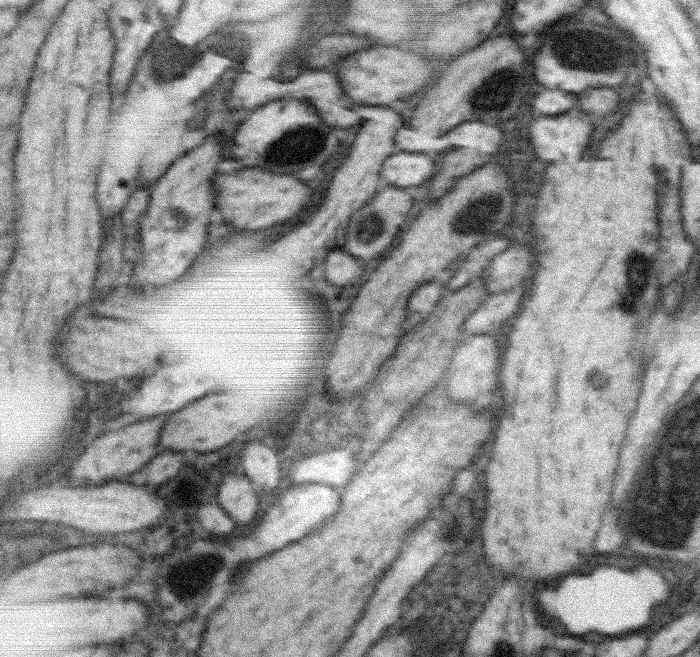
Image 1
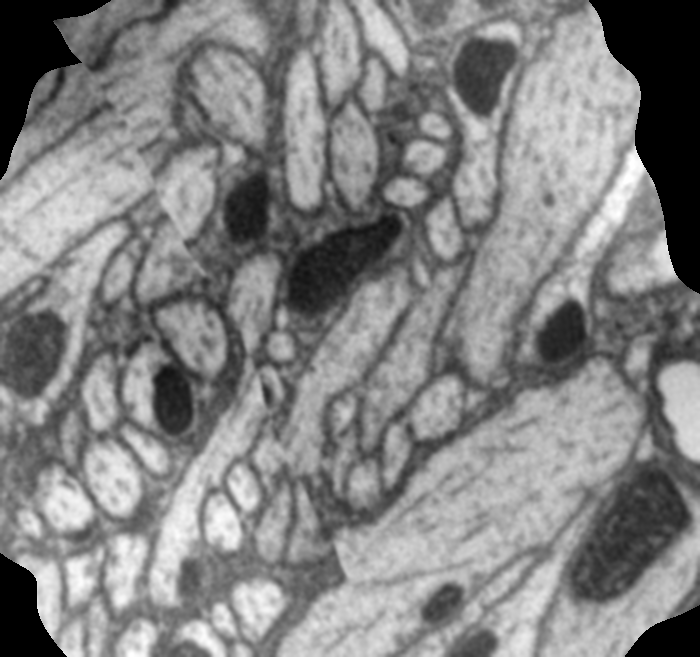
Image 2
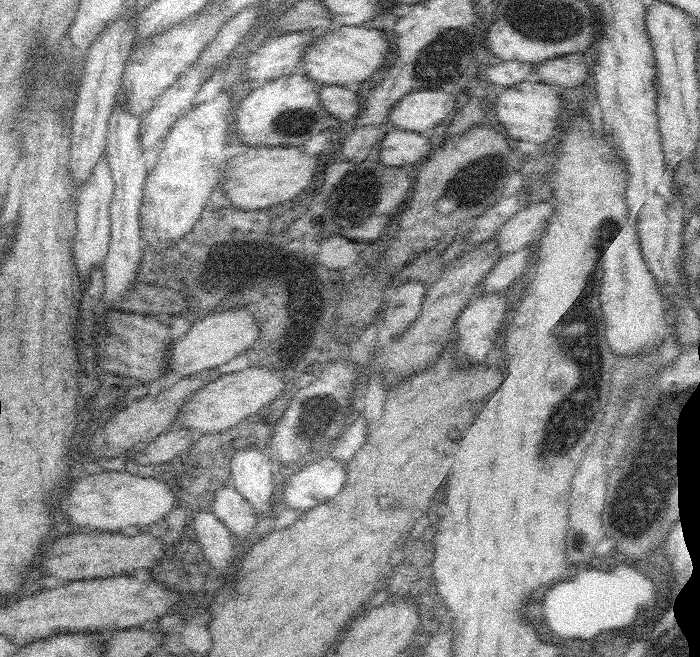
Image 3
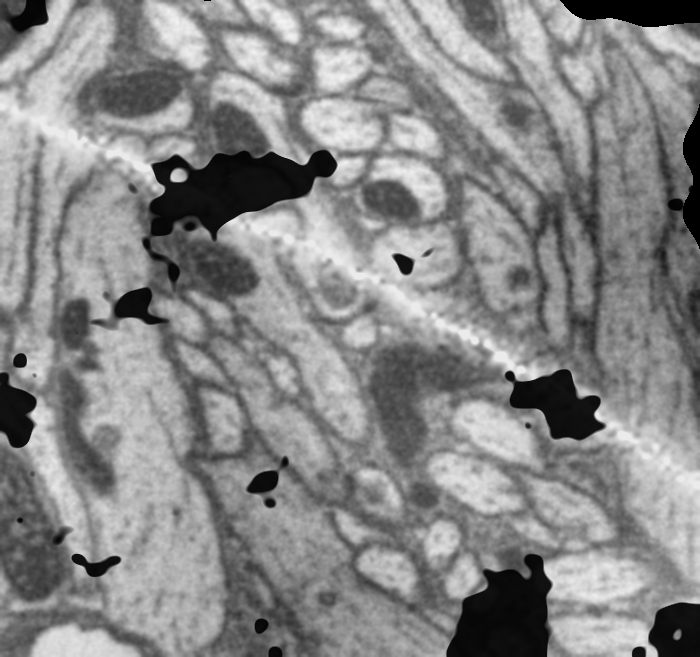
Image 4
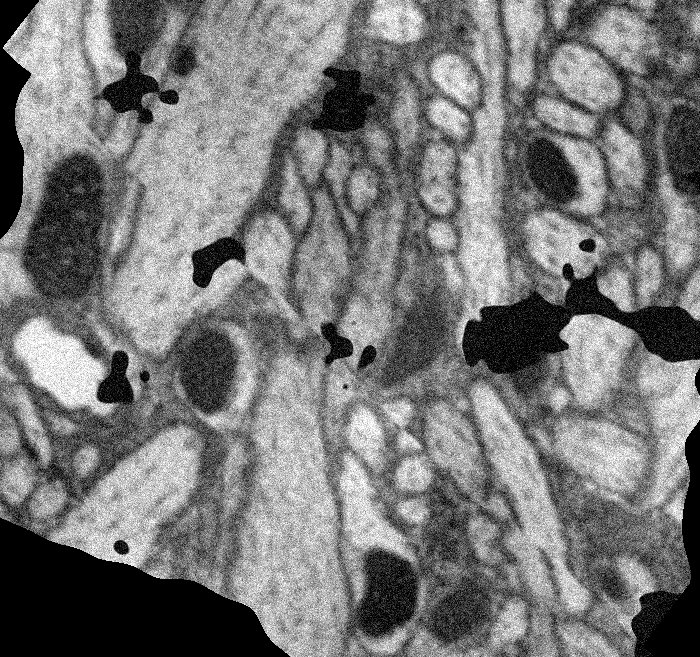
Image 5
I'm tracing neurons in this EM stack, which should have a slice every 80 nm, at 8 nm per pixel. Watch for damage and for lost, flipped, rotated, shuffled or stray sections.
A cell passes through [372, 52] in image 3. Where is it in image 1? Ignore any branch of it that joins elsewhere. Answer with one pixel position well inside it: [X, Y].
[377, 76]

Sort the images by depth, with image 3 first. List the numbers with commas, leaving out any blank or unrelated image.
3, 4, 1, 2, 5

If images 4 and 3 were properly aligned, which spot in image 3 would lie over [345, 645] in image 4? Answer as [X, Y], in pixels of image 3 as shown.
[346, 565]

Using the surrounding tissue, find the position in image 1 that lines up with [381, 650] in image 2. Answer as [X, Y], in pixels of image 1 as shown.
[649, 214]

